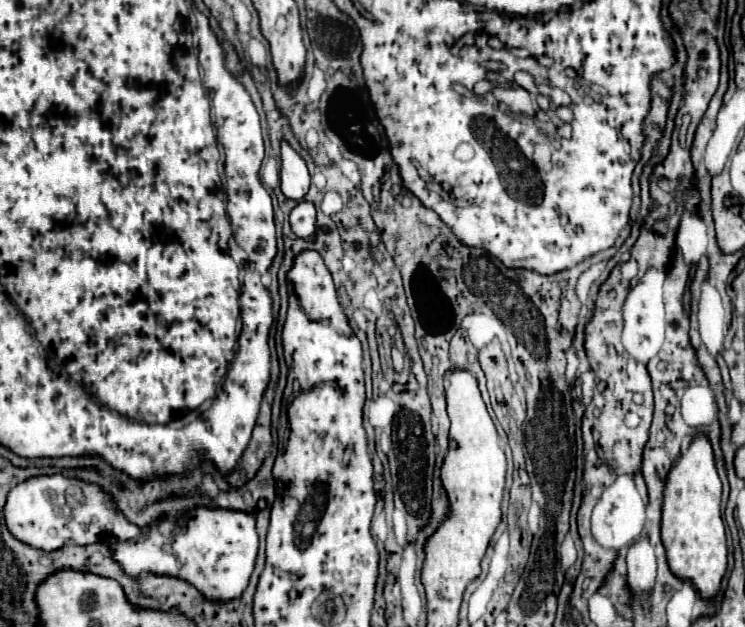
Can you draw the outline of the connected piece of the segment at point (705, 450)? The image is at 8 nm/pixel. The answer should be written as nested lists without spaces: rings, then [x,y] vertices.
[[[698,433],[682,453],[672,469],[664,487],[662,505],[662,543],[670,569],[680,577],[692,581],[700,597],[710,599],[718,593],[720,581],[726,573],[726,529],[720,511],[722,481],[716,471],[712,443],[706,433]]]

